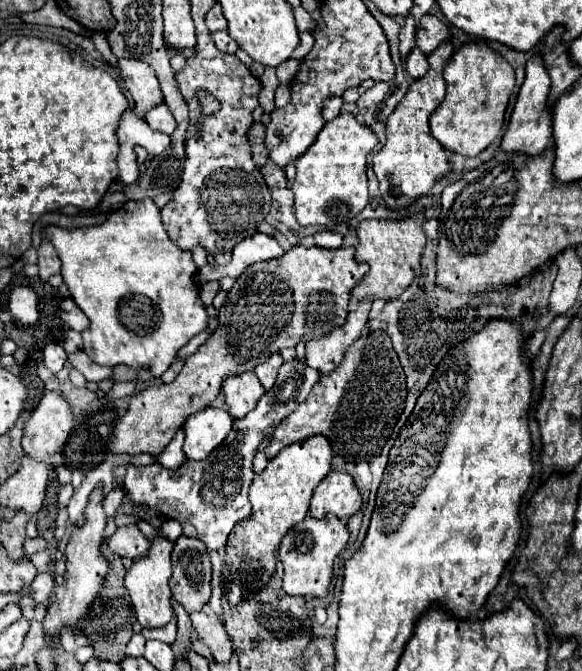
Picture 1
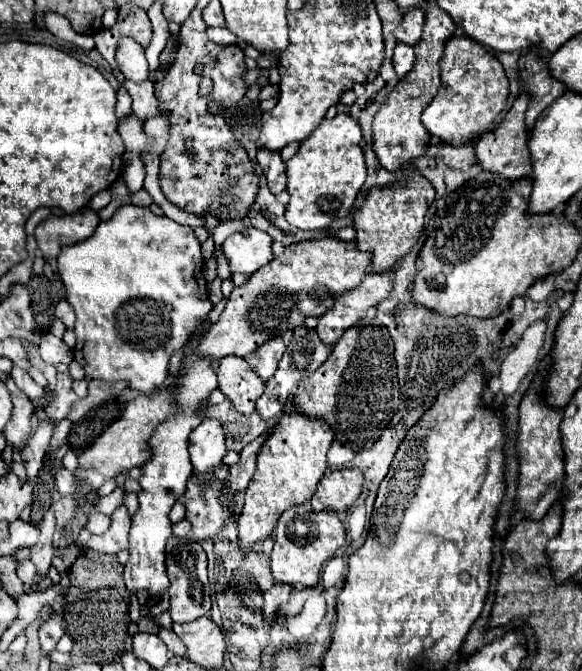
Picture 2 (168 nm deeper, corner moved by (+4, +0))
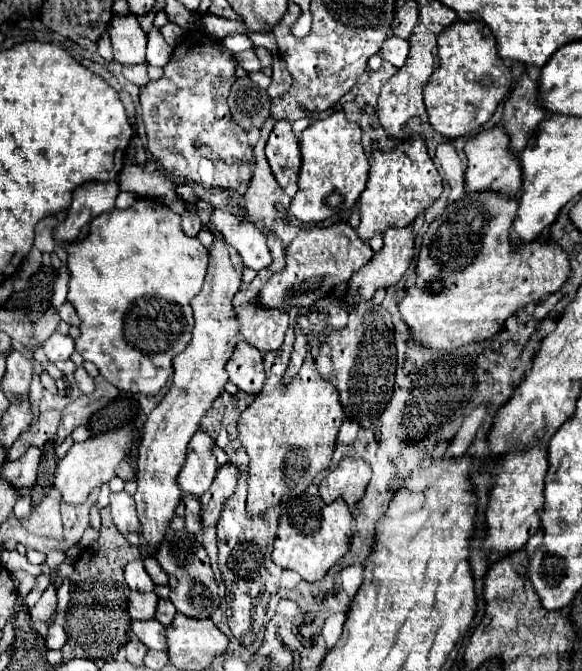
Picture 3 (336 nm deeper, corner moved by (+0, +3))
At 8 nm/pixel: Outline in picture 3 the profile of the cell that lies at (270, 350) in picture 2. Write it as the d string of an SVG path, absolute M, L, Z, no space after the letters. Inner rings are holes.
M267 233L267 245L269 245L269 251L273 255L273 263L267 267L267 269L261 269L257 273L257 277L251 281L249 289L247 291L239 291L233 299L235 303L235 311L237 311L237 317L239 317L239 323L241 323L241 335L247 343L251 343L253 347L257 347L261 353L267 353L267 351L277 351L281 345L283 345L283 337L285 337L285 331L289 327L289 317L285 311L279 311L279 309L267 309L263 305L259 305L259 291L261 287L267 283L267 279L281 271L285 267L285 247L281 243L281 239L275 235L275 233Z

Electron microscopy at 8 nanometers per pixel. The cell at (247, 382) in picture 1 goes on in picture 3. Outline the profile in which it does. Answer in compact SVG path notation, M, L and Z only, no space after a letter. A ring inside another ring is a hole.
M239 341L225 369L229 373L229 381L235 383L241 391L251 395L261 391L265 371L263 371L263 355L259 349Z

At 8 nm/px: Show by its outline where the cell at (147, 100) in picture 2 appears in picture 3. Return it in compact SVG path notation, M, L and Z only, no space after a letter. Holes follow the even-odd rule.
M141 63L141 65L135 65L135 67L123 67L123 75L133 81L135 85L143 87L149 83L149 77L147 77L147 63Z

